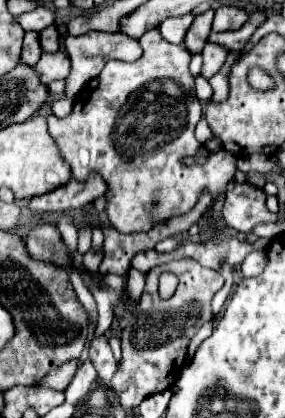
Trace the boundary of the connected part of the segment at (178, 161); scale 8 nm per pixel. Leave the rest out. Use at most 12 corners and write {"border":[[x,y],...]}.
{"border":[[154,27],[48,133],[108,181],[120,233],[214,199],[236,157],[186,165],[202,119],[190,51]]}

